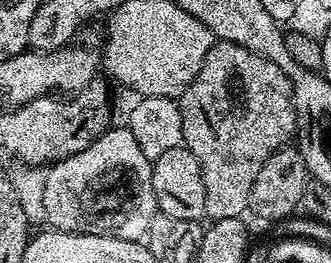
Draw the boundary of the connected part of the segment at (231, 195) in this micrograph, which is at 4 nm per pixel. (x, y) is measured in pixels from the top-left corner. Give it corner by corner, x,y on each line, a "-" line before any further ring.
219,41
211,47
201,67
201,73
197,73
197,77
187,86
187,92
178,100
178,105
183,118
183,142
192,151
193,156
197,157
197,162
201,169
201,177
204,178
206,218
211,221
240,218
244,214
242,211
249,207
251,203
253,181
257,181
257,173
261,173
261,165
265,165
265,161
269,161
269,157
273,157
273,153
277,153
283,147
288,146
296,134
295,95
291,92
290,79
285,77
285,73
281,69
277,69
277,65
273,65
273,61
269,61
265,57
261,57
236,43

